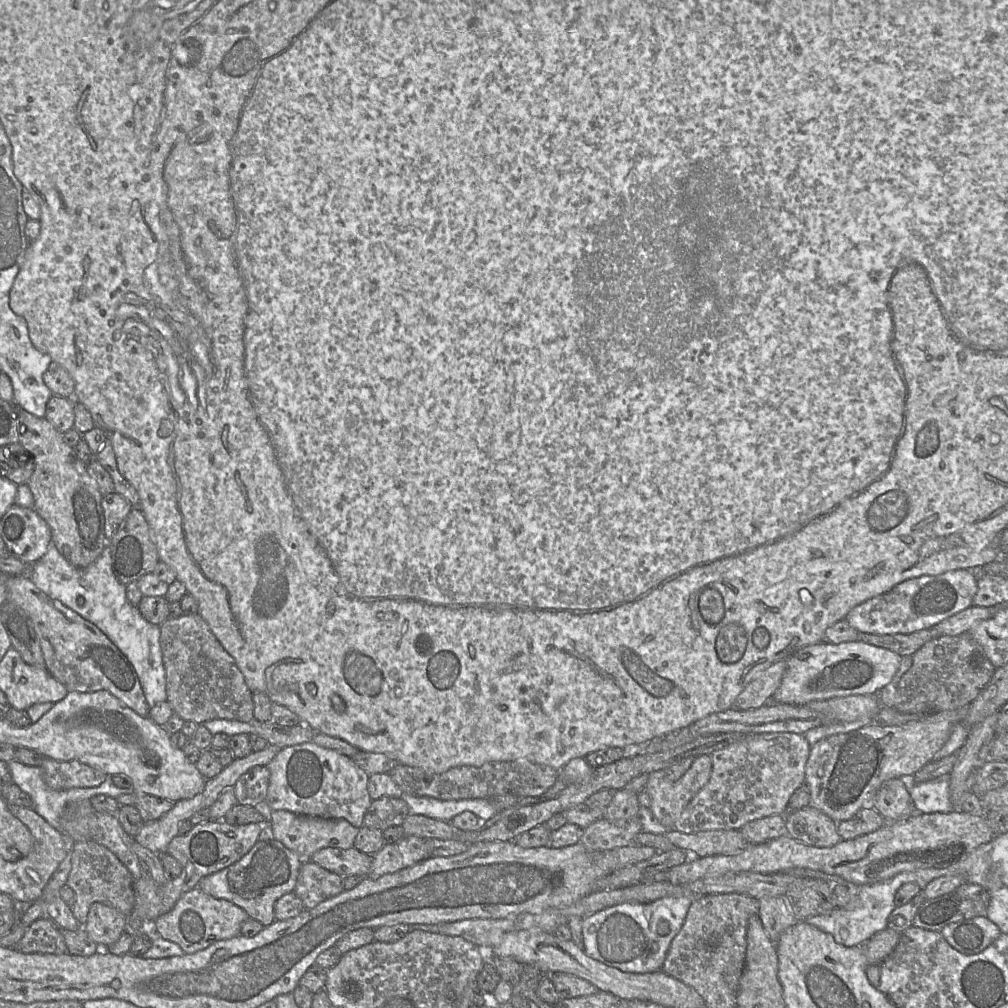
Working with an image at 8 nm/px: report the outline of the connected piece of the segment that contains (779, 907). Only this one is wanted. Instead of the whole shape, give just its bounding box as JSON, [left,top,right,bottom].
[758,897,798,944]

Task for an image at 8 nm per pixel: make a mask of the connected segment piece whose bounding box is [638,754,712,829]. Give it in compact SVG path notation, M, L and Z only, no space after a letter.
M709 754L695 757L689 769L676 781L670 781L664 769L648 774L648 782L644 793L640 793L643 804L648 806L657 820L670 829L674 829L675 821L692 800L692 798L708 783L712 771L712 759Z

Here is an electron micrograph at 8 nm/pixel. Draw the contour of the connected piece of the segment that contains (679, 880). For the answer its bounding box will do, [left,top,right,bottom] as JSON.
[650,810,994,885]

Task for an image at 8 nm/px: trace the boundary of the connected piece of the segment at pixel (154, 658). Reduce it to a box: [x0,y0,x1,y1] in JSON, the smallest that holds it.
[28,545,167,708]

